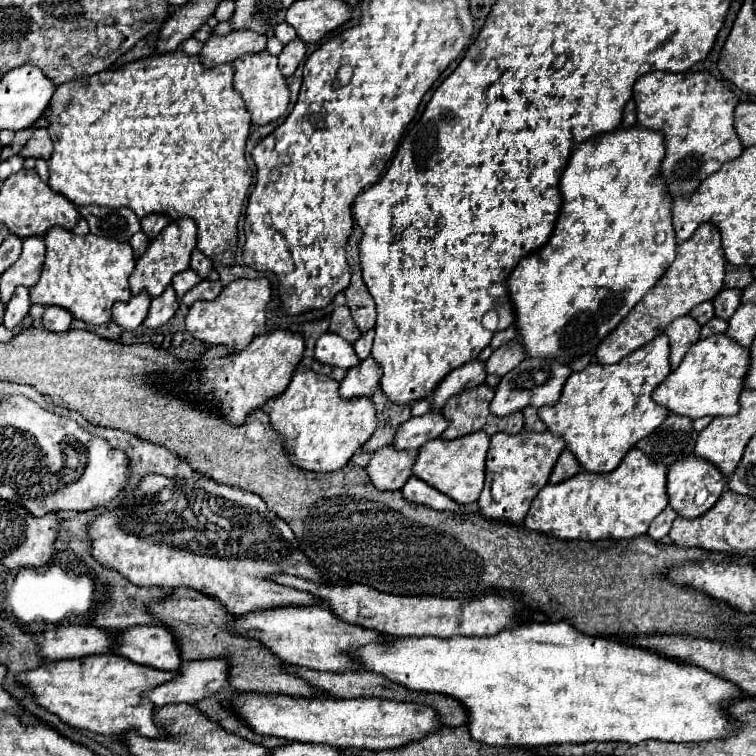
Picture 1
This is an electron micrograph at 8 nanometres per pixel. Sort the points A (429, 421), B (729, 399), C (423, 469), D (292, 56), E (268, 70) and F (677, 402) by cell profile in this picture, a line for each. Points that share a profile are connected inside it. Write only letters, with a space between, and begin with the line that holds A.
A
B F
C
D
E

